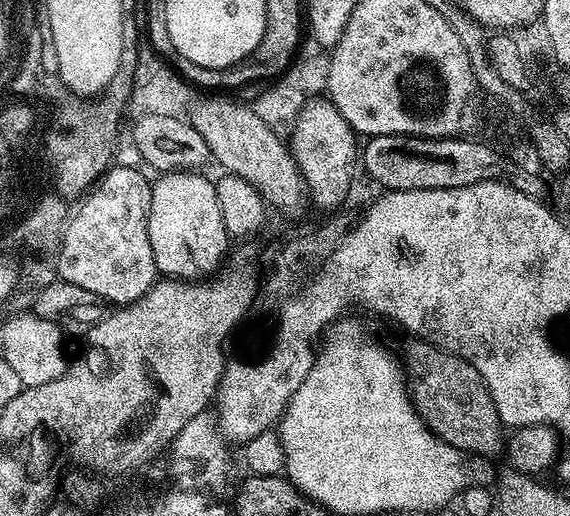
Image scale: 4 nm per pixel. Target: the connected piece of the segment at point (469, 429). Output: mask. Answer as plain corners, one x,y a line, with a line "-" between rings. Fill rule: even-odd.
411,340
401,353
401,358
405,363
406,380
411,401
415,404
415,413
433,433
453,448
471,456
495,454
499,449
500,453
504,449
504,439
502,442
499,437
505,433
505,427
485,380
481,380
481,372
477,372
473,364
422,340

